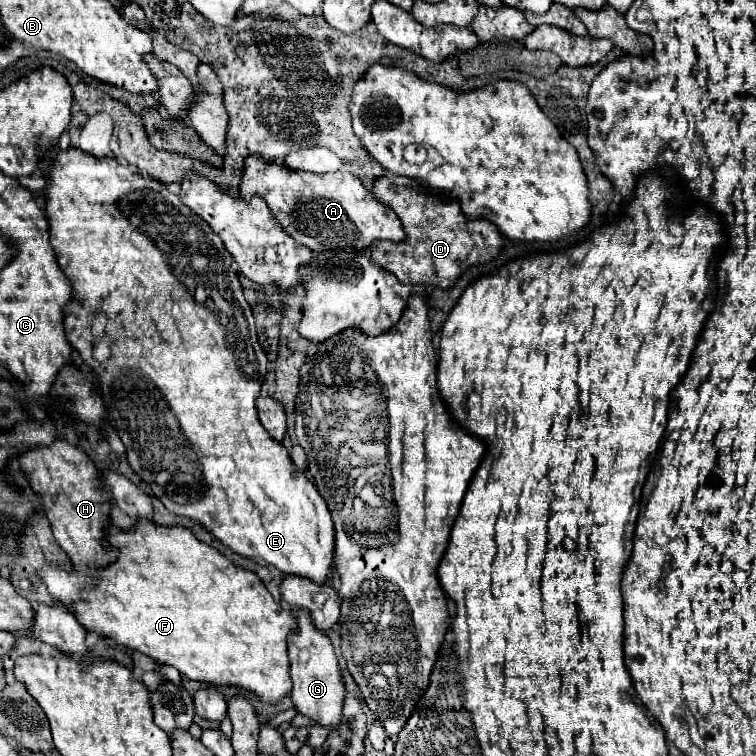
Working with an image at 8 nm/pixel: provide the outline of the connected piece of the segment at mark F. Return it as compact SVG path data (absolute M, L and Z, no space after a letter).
M139 518L127 532L109 522L107 542L119 550L115 562L107 568L89 572L67 570L61 566L41 566L37 576L47 592L65 608L75 612L85 630L109 638L129 650L143 652L161 664L175 666L191 680L211 686L241 686L255 692L263 702L279 702L291 690L287 634L295 630L295 616L273 600L257 574L235 566L213 546L199 542L189 528L159 526Z

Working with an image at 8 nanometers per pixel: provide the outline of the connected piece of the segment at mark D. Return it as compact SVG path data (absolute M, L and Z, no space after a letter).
M397 174L377 178L373 194L399 216L407 238L399 244L385 240L375 244L371 262L393 272L403 284L431 284L435 278L435 288L451 288L471 266L493 262L503 248L503 238L495 224L489 220L467 220L459 204L443 204L439 198L431 198L411 178Z

